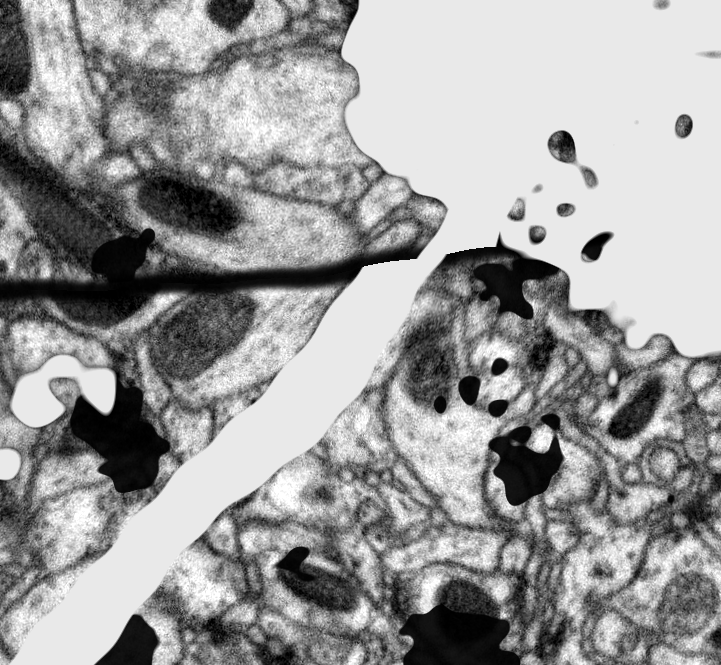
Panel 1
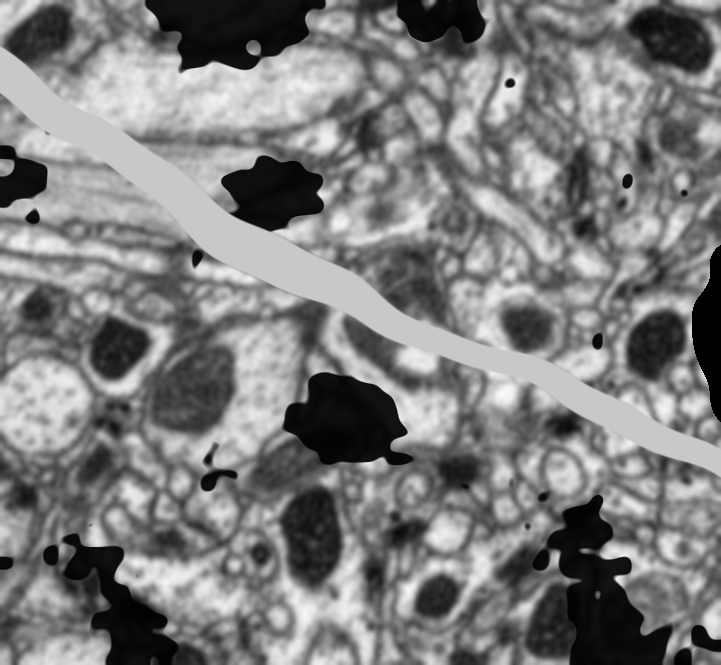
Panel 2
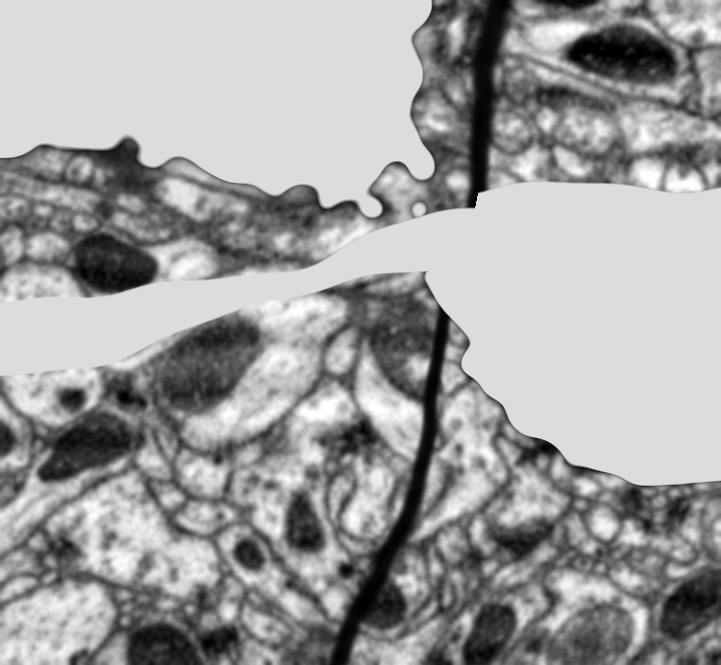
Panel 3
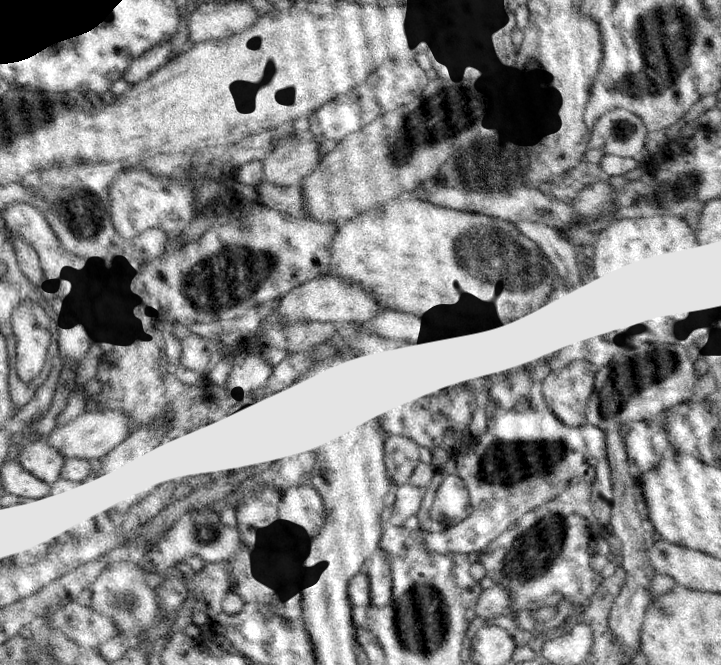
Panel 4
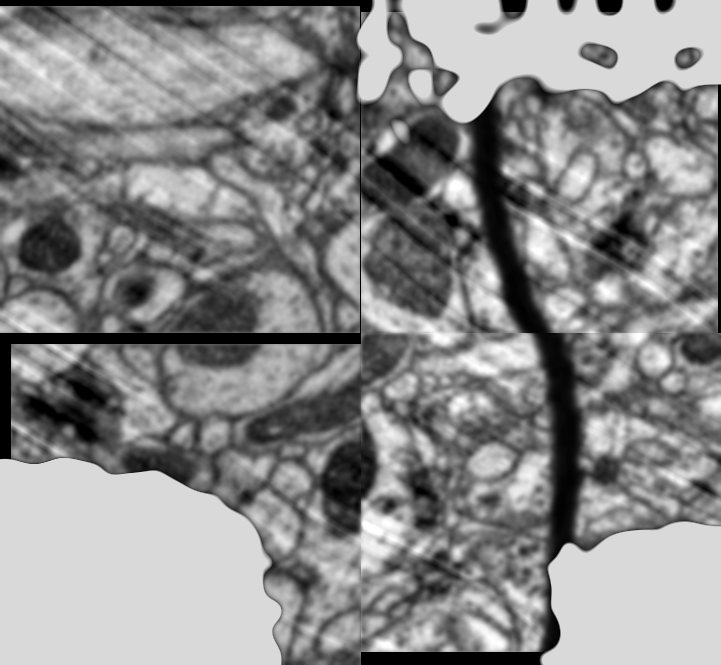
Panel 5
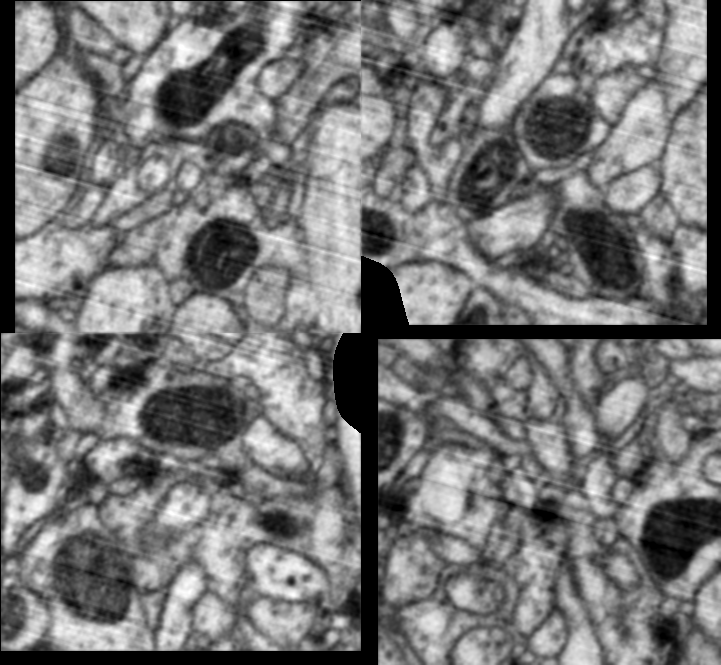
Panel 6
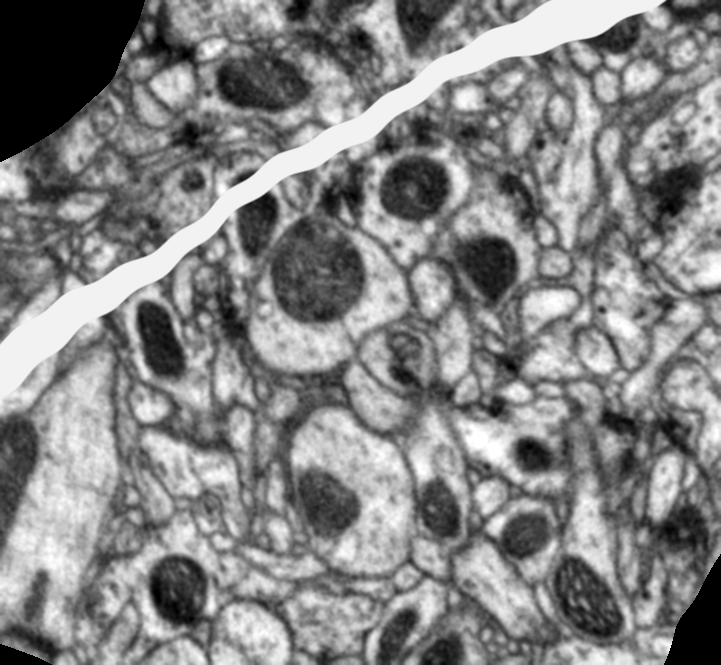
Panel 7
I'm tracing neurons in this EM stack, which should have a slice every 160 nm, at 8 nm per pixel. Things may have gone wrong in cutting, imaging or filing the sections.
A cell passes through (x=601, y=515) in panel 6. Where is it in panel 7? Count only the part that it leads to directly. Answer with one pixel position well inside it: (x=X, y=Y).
(x=567, y=177)

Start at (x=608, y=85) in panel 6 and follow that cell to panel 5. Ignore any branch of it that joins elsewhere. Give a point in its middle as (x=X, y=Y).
(x=290, y=477)

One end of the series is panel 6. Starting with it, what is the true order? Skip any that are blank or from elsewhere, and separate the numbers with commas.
6, 7, 5, 2, 3, 1, 4

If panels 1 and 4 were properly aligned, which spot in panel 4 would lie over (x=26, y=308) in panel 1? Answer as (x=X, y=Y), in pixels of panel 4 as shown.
(x=659, y=196)

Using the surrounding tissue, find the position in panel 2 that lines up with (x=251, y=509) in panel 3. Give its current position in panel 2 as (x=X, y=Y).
(x=262, y=520)

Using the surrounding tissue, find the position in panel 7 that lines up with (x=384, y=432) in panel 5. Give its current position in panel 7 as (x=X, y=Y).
(x=518, y=413)

